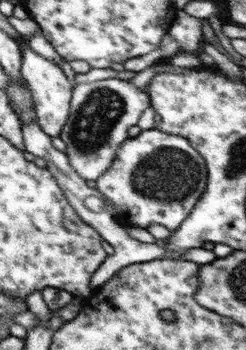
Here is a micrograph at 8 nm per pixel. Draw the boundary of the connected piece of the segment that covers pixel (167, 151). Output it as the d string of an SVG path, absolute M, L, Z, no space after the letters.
M156 128L143 130L135 137L129 137L119 147L117 152L117 158L113 160L113 163L105 170L105 173L96 180L96 189L100 191L105 198L107 198L115 206L116 220L122 225L128 225L132 227L147 228L150 224L161 224L168 228L168 230L176 230L182 224L182 221L191 213L196 202L202 193L205 191L207 185L207 166L204 158L200 156L200 153L190 146L187 138L183 136L176 136L175 134L166 134L162 130Z

